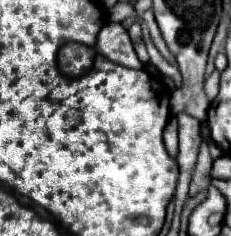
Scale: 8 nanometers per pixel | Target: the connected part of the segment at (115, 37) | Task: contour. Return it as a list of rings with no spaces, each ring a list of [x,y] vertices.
[[[108,22],[102,27],[95,48],[97,53],[111,59],[113,63],[125,65],[129,69],[143,69],[143,63],[133,51],[129,34],[121,23]]]

